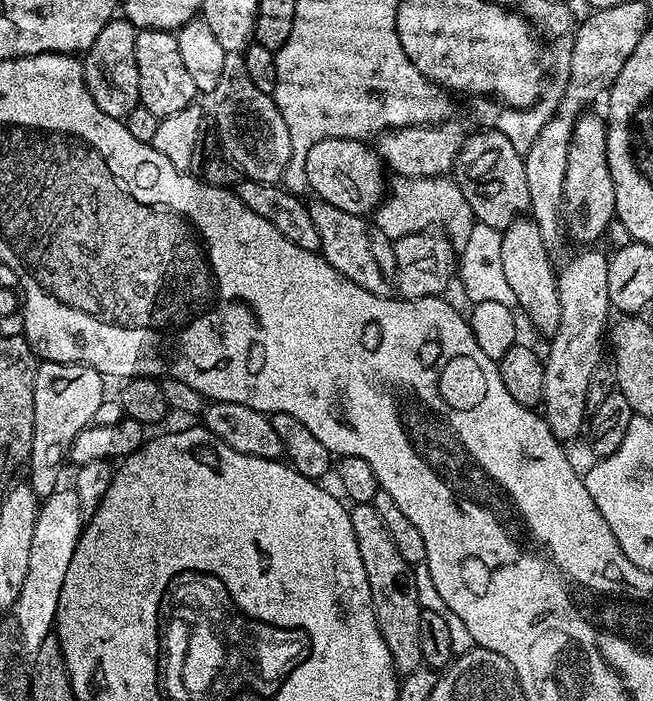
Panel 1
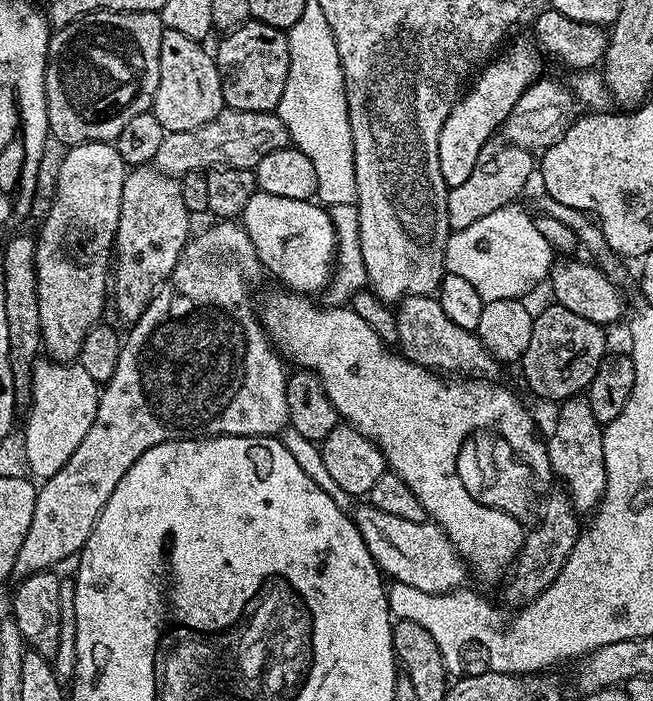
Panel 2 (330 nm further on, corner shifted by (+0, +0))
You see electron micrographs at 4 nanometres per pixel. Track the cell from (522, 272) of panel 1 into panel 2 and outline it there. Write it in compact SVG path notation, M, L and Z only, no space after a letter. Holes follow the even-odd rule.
M573 398L563 401L556 412L556 425L552 437L547 437L548 457L552 467L551 475L561 480L577 513L591 513L604 497L606 490L606 462L602 454L604 430L594 418L587 399Z

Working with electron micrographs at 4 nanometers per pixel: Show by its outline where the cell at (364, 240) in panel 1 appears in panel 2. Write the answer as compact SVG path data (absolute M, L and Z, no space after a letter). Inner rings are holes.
M435 295L407 296L395 309L399 349L409 360L441 374L459 374L464 378L495 377L498 362L484 348L475 331L458 326L446 314L443 303Z

